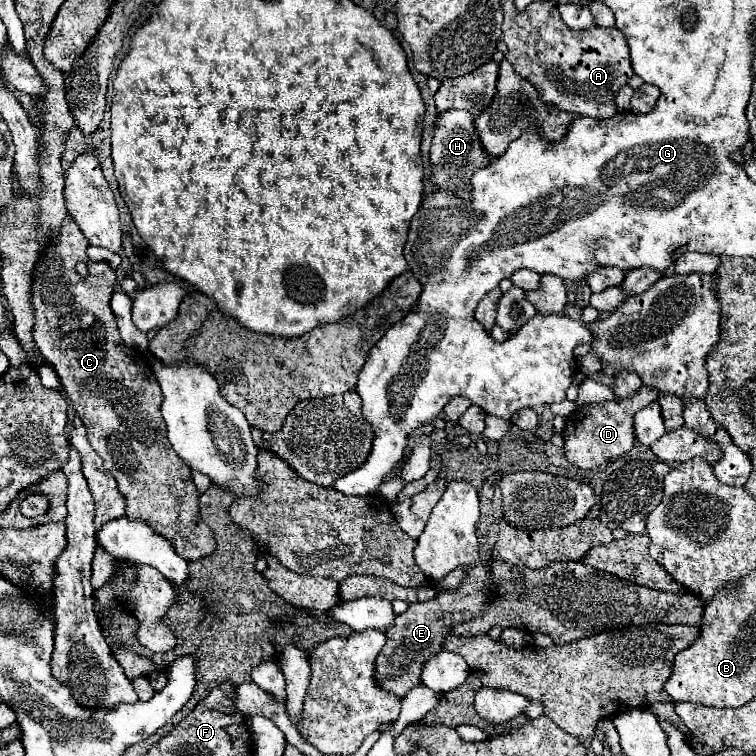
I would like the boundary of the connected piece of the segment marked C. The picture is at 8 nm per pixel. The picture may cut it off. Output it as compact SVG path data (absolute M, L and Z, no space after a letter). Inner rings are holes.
M70 216L64 218L64 222L60 224L58 228L58 234L54 238L48 240L44 252L40 252L38 256L38 262L34 266L34 274L32 274L32 310L34 310L34 328L32 328L32 336L34 336L34 344L38 348L38 352L46 358L48 364L52 364L52 368L56 370L64 390L66 390L66 396L68 400L72 402L78 418L84 422L86 426L86 434L88 434L88 442L92 444L92 448L100 454L100 458L104 460L104 468L116 478L118 482L118 488L120 492L126 496L126 516L130 520L142 520L146 524L150 524L158 534L162 534L164 538L168 538L172 542L172 546L176 548L176 552L184 558L184 560L198 560L200 556L210 556L214 550L216 550L216 540L212 536L212 530L204 524L204 520L200 520L200 510L198 510L198 498L200 498L200 492L196 490L196 484L192 480L192 474L190 474L190 468L180 462L180 456L176 456L176 452L172 450L172 446L168 444L168 438L166 438L166 424L162 420L162 414L160 414L160 404L162 404L162 390L152 374L152 368L150 364L146 364L146 356L142 352L138 352L136 348L132 346L126 346L118 334L118 326L116 326L116 318L112 314L112 308L110 308L110 296L118 284L118 278L116 278L116 270L106 264L106 262L90 262L88 256L86 256L86 248L88 248L88 240L84 240L84 234L80 232L80 228L76 228L74 220ZM78 262L86 262L88 264L88 278L82 278L78 272L76 272L76 264Z

